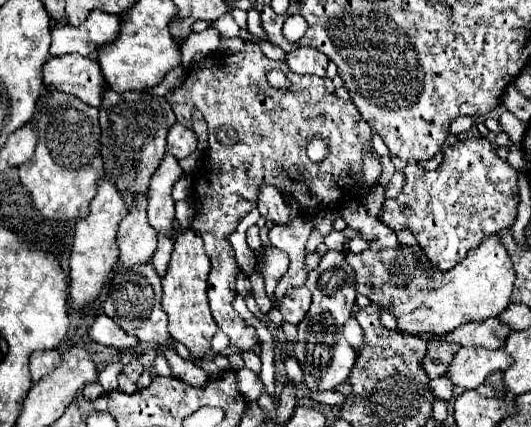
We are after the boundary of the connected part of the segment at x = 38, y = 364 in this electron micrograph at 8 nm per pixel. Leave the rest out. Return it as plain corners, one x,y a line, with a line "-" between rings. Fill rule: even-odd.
35,351
31,355
31,375
33,383
37,383
43,375
51,373
61,361
61,355
57,351

